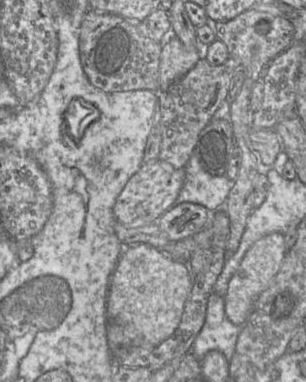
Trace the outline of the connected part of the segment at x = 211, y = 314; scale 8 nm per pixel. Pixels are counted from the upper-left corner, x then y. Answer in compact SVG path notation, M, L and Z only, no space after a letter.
M213 292L208 298L205 322L194 339L190 353L201 361L209 351L218 350L230 363L242 327L229 321L224 311L224 297Z

